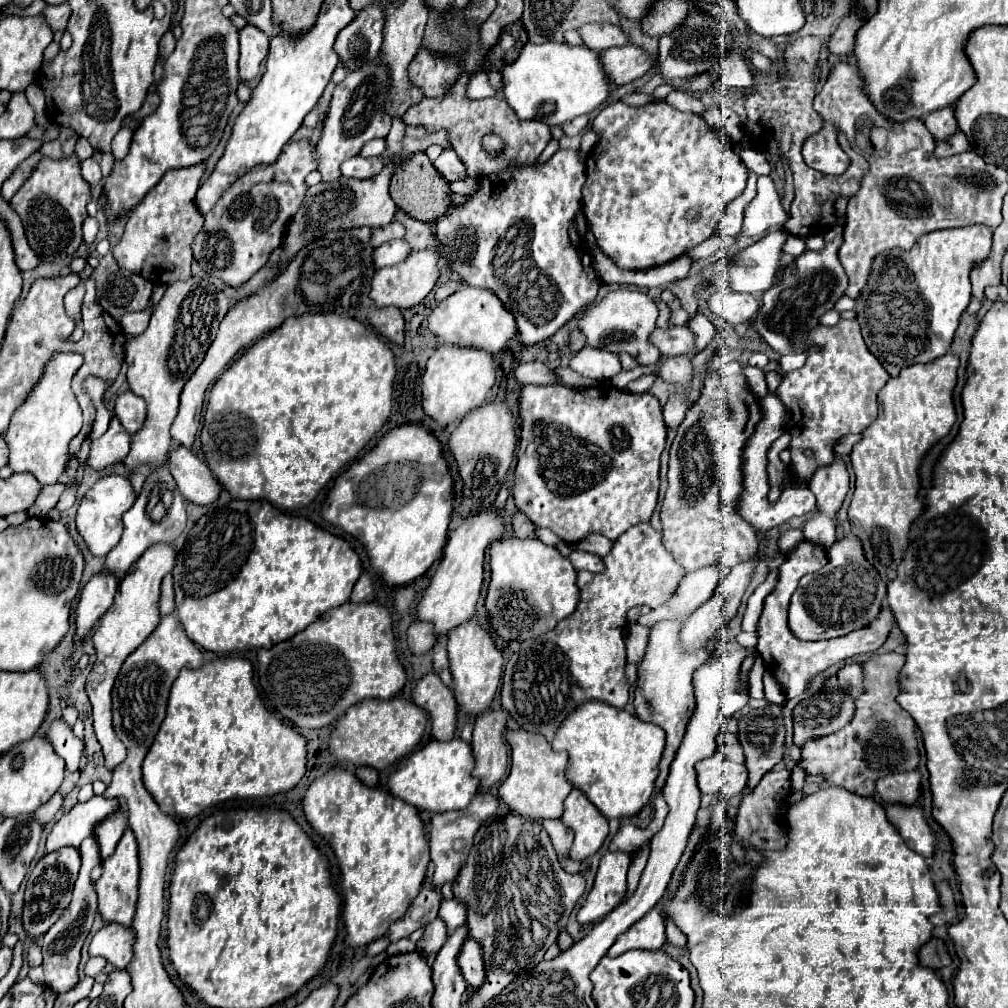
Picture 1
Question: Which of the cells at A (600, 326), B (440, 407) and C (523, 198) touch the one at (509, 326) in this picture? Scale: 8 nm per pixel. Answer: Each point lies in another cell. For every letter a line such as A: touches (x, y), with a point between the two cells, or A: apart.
A: apart
B: touches (469, 346)
C: touches (500, 301)

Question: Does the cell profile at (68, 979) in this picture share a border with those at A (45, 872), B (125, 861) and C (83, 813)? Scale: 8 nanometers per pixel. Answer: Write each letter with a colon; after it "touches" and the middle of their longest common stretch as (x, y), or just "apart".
A: touches (71, 893)
B: touches (97, 897)
C: touches (84, 839)

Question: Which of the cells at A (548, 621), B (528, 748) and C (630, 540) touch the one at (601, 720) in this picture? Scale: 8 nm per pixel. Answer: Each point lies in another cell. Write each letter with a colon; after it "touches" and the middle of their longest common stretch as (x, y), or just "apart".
A: apart
B: touches (567, 765)
C: touches (581, 705)

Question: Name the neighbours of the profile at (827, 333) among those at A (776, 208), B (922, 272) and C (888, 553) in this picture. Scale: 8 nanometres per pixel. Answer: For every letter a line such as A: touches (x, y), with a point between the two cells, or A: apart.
A: apart
B: touches (870, 350)
C: touches (877, 405)

